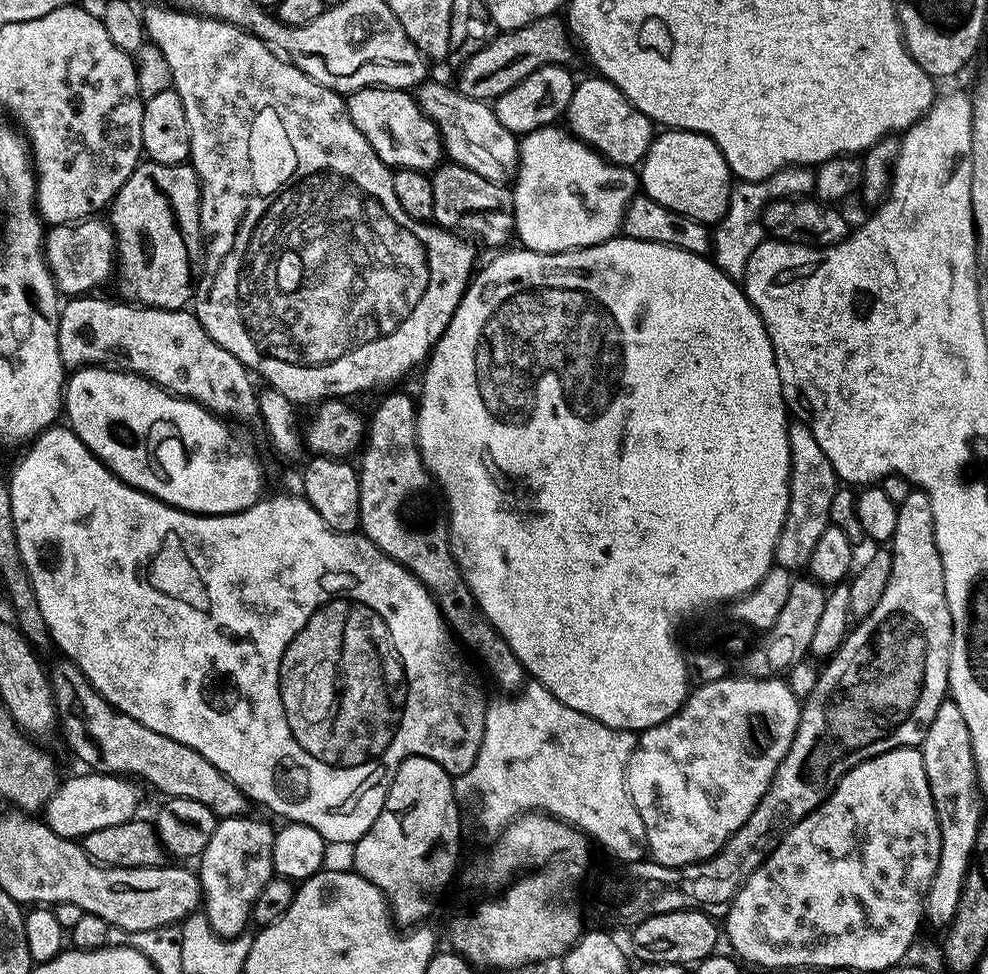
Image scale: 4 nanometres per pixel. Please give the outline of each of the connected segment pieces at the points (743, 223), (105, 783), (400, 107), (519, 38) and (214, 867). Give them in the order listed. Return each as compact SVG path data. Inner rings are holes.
M793 166L783 168L765 180L746 180L737 183L732 190L732 201L726 214L714 228L714 260L729 274L743 273L750 254L766 239L764 232L764 207L780 200L783 196L804 198L815 191L816 174L811 167Z
M91 770L83 774L85 776L72 776L69 780L67 777L42 809L42 819L54 834L79 841L86 834L94 834L94 830L137 819L141 785L135 779Z
M363 88L347 97L348 113L370 142L374 154L389 168L409 168L429 174L445 159L444 143L434 122L420 109L419 99L403 88Z
M556 14L543 16L521 28L501 31L486 46L482 46L478 54L464 61L459 69L461 72L456 87L462 94L475 100L495 101L511 86L534 74L534 70L547 64L567 65L572 56L571 47L567 23Z
M252 814L217 823L210 842L206 842L206 850L198 858L202 911L217 935L236 937L248 928L254 902L258 894L262 894L262 886L274 876L272 851L275 837L274 828L264 820L255 820Z

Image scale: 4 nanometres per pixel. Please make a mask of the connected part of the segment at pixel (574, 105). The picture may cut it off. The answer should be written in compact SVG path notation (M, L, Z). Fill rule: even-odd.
M592 74L589 80L580 80L570 98L566 113L566 127L577 140L590 145L612 164L636 166L643 161L654 139L652 119L638 110L609 80Z

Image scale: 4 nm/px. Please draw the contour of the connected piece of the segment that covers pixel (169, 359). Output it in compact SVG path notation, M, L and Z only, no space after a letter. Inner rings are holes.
M100 294L77 296L69 299L67 303L61 307L60 321L58 322L58 350L60 351L60 357L62 358L65 369L75 370L77 368L87 368L89 366L111 366L125 372L132 372L135 376L144 376L147 380L152 380L156 383L159 388L165 388L165 390L173 392L176 396L183 396L185 400L192 400L195 404L200 404L204 408L208 408L211 412L227 414L229 417L255 417L257 415L256 397L258 395L258 388L257 385L252 385L252 380L254 381L253 373L249 372L248 367L242 362L238 362L238 358L234 358L234 354L230 354L230 350L222 350L222 346L218 346L218 342L214 342L214 338L210 338L210 334L206 334L206 330L200 324L200 319L191 311L145 308L131 302L121 302L119 299L116 299L117 301L103 300L102 297L96 295Z

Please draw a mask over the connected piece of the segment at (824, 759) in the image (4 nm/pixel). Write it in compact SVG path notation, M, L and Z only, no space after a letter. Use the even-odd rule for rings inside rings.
M914 490L910 494L910 498L906 498L906 502L902 502L898 506L898 526L894 526L894 534L890 541L890 551L892 553L892 569L890 570L890 578L886 584L886 590L882 593L881 601L878 602L874 610L870 614L861 619L855 627L849 631L848 637L844 640L844 644L836 652L833 652L828 664L825 668L819 669L816 677L816 685L812 693L803 701L800 709L800 721L798 722L798 730L794 734L794 742L790 746L790 750L786 750L786 758L782 758L782 762L778 766L778 770L772 779L772 785L768 788L768 793L762 798L762 802L758 802L758 806L754 810L754 814L750 814L750 818L738 829L733 836L718 849L709 860L699 860L693 864L686 866L662 866L657 864L651 858L642 860L634 860L623 865L624 868L612 880L612 885L608 888L608 893L604 896L604 904L608 908L612 908L612 912L620 920L625 920L628 926L641 924L646 918L657 916L658 914L666 914L667 912L681 912L682 910L695 910L704 912L707 916L713 918L727 917L730 906L734 902L734 898L738 898L738 894L742 890L742 886L746 886L746 882L754 874L754 870L758 870L758 866L764 864L766 859L773 850L780 845L780 839L791 830L794 825L806 818L819 804L823 804L828 799L832 789L836 783L842 779L850 770L854 770L854 766L858 766L862 762L866 762L870 758L874 758L878 754L886 754L895 748L915 748L923 745L926 738L926 729L930 726L930 722L934 722L934 714L938 714L938 706L942 706L942 702L949 695L948 690L948 659L950 658L950 650L952 649L952 615L950 614L950 606L946 602L946 586L944 585L944 571L942 570L942 558L938 554L938 546L936 545L936 523L934 522L934 510L932 503L928 497L928 493Z

